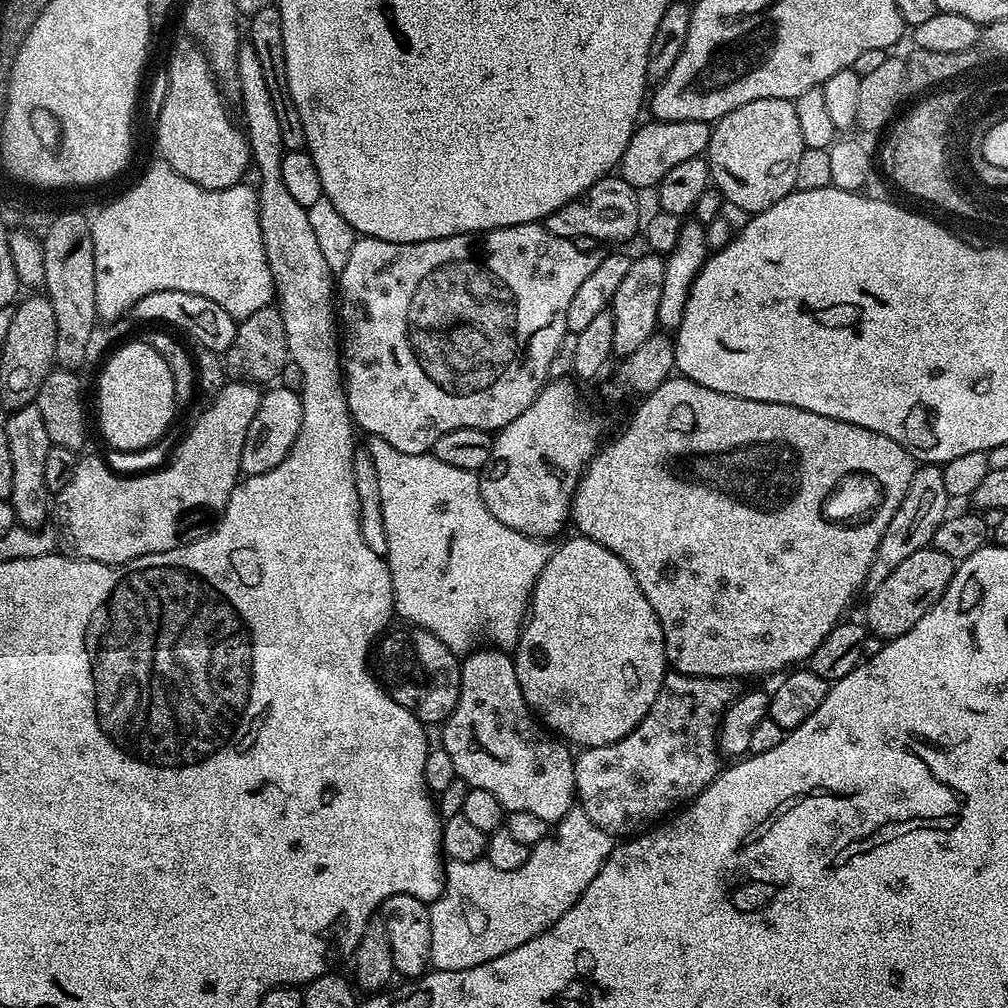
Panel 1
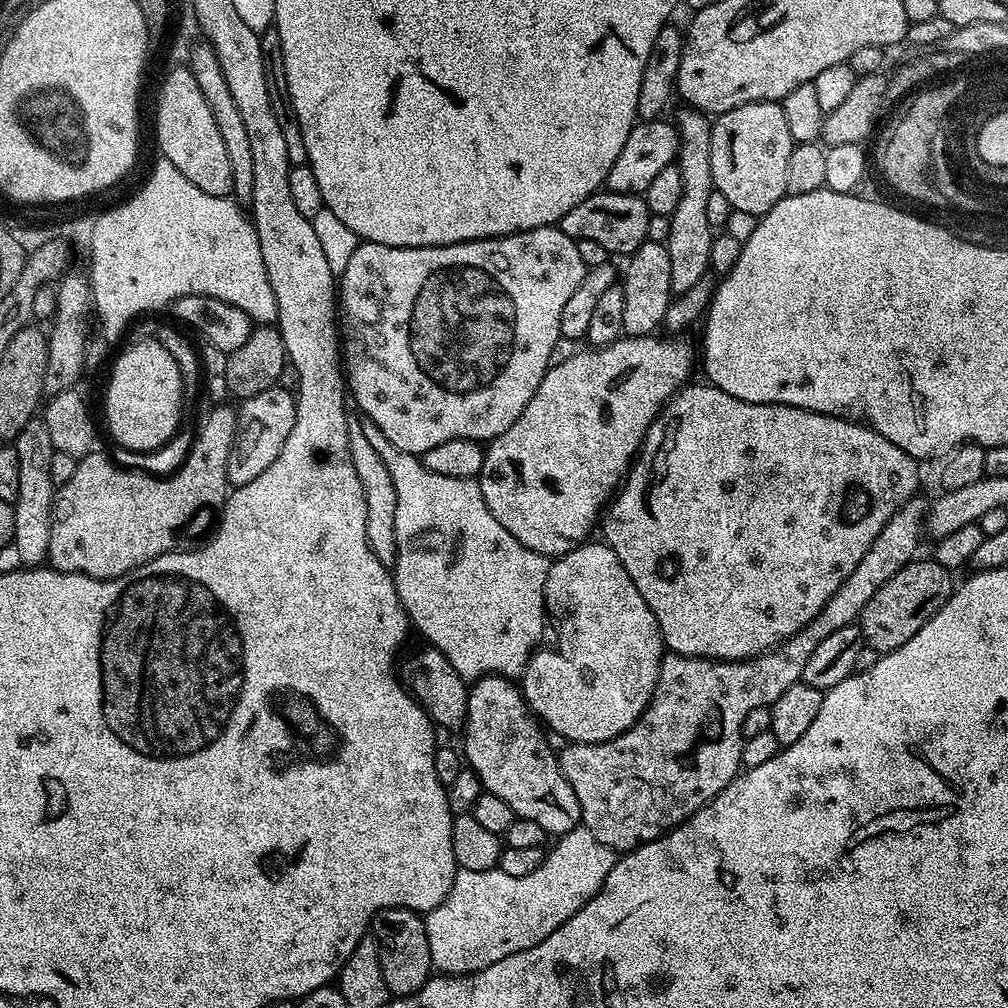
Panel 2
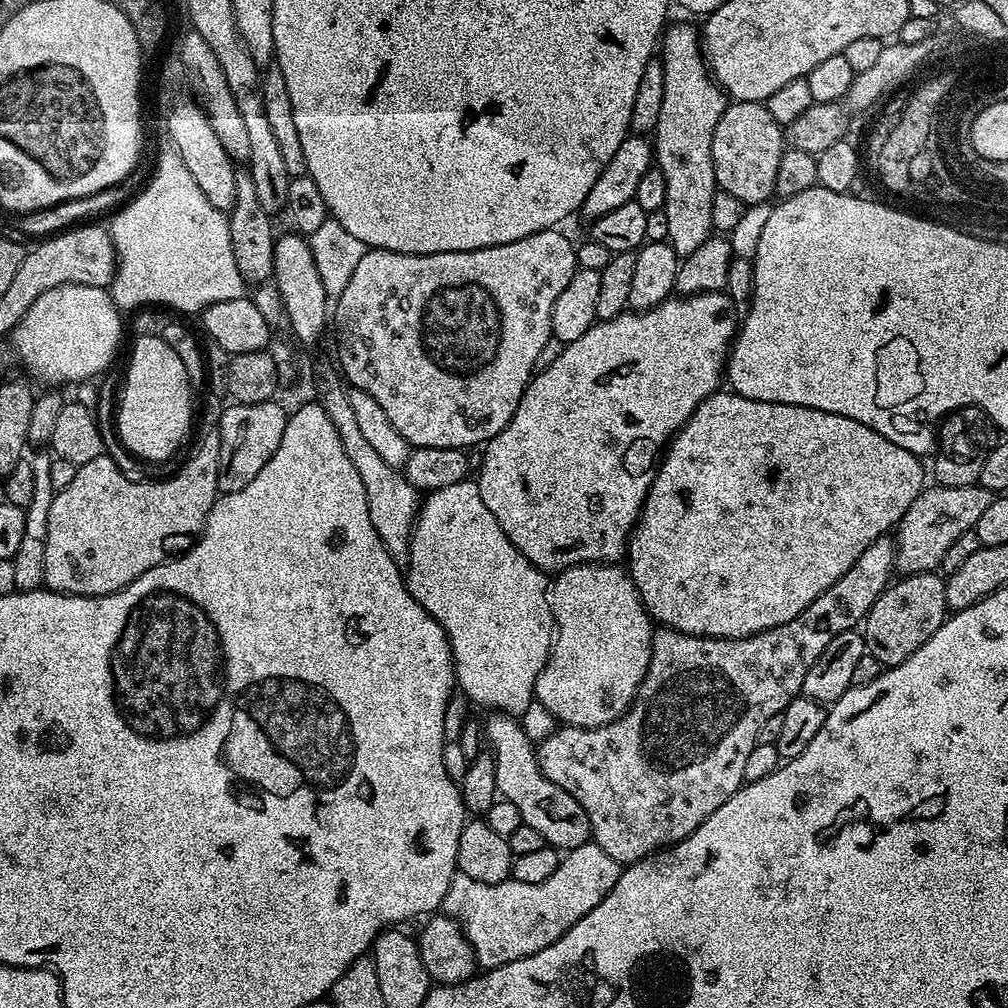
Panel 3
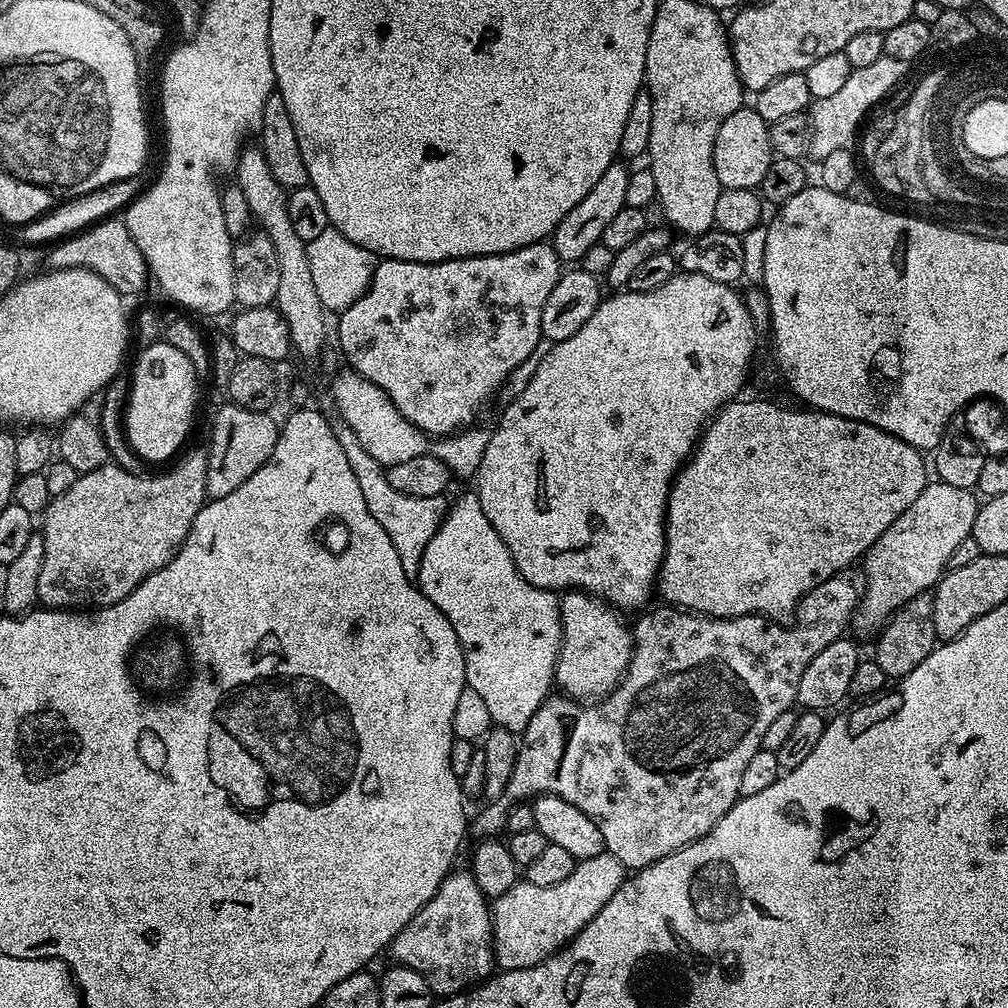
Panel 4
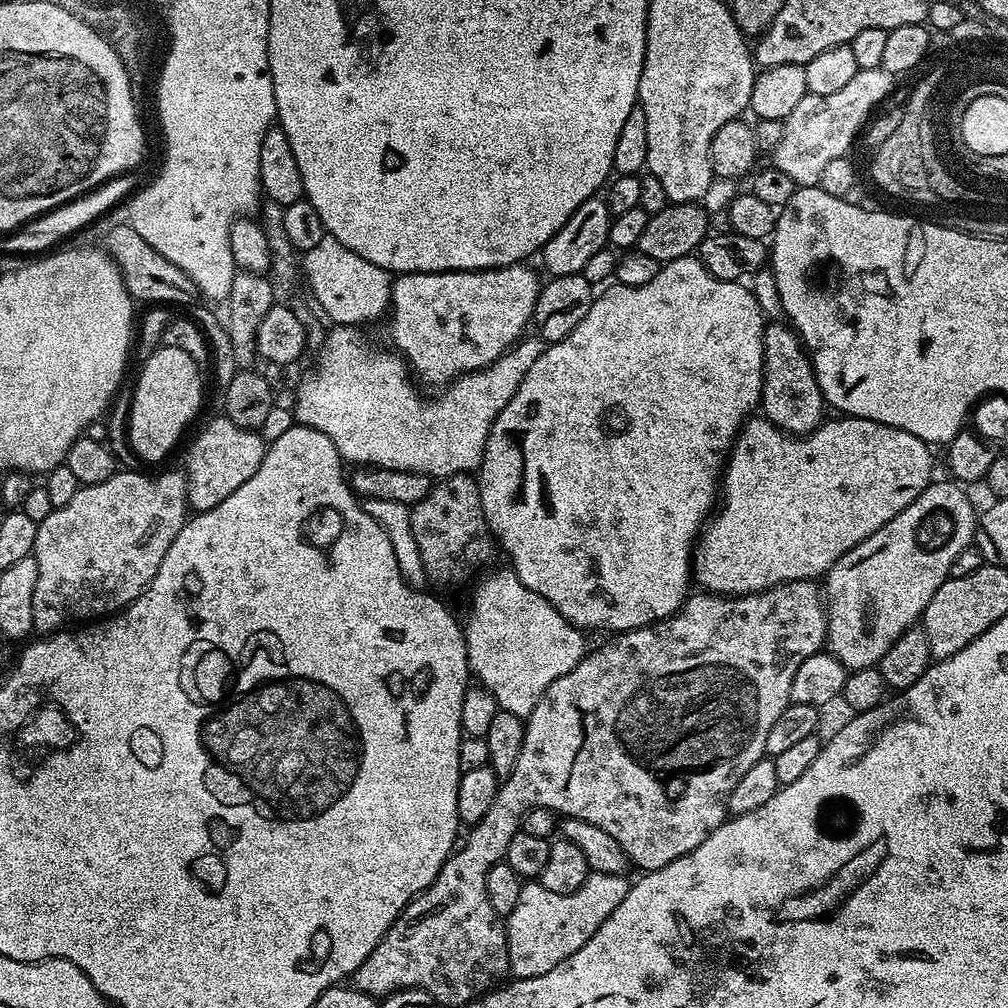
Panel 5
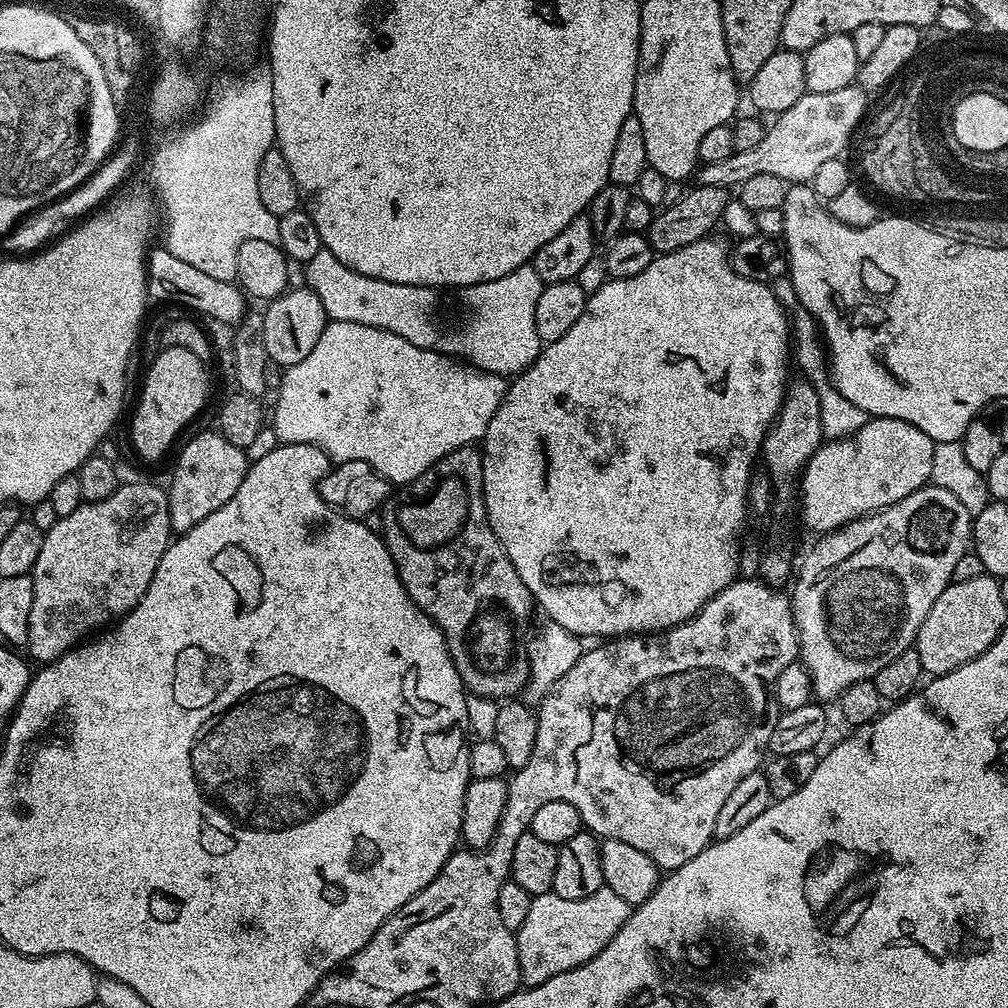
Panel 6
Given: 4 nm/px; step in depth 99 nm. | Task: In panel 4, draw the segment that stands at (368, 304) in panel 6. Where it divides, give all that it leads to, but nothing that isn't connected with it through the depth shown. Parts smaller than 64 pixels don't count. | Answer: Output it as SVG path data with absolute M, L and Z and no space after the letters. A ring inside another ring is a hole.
M329 226L318 238L307 241L310 274L322 306L333 314L339 314L351 306L370 286L378 258L370 250L350 242L335 226Z

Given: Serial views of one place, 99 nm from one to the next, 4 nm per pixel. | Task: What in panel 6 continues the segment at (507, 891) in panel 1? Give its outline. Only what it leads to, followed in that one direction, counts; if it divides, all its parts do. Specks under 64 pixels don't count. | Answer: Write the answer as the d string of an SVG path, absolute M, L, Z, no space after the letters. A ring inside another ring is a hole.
M599 888L590 898L558 898L553 892L534 896L526 922L514 933L518 946L520 979L525 985L541 984L554 974L575 970L594 958L628 920L630 906L614 890Z

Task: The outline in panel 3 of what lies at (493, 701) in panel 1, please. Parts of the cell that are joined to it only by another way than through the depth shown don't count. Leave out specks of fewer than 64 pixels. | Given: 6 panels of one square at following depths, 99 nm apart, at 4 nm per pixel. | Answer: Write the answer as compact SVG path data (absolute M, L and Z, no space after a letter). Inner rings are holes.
M492 714L486 724L486 744L494 753L496 765L496 790L503 799L514 802L518 806L518 814L523 823L534 826L538 834L542 834L545 845L557 850L571 850L589 843L592 840L590 818L586 818L586 810L578 806L578 802L562 786L550 782L546 774L542 774L538 759L538 748L528 737L526 729L520 725L517 717L507 714Z

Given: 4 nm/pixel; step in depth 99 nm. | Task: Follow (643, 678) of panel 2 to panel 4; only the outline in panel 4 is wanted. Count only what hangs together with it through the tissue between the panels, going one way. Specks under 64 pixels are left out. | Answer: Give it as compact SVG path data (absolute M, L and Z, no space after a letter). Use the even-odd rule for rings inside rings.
M565 591L559 602L560 653L556 659L555 687L570 700L599 702L624 677L634 647L632 628L624 625L620 617L623 615L607 600L588 592Z

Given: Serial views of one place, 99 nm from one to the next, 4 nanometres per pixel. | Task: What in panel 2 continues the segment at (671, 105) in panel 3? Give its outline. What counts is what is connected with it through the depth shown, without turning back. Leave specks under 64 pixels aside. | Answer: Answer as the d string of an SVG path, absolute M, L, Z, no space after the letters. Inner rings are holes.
M686 110L678 119L680 151L678 167L682 174L682 198L667 221L668 237L666 243L670 254L670 282L673 293L685 292L703 279L710 270L711 246L714 229L706 220L706 204L713 190L710 174L710 134L712 125L709 117L699 110Z

